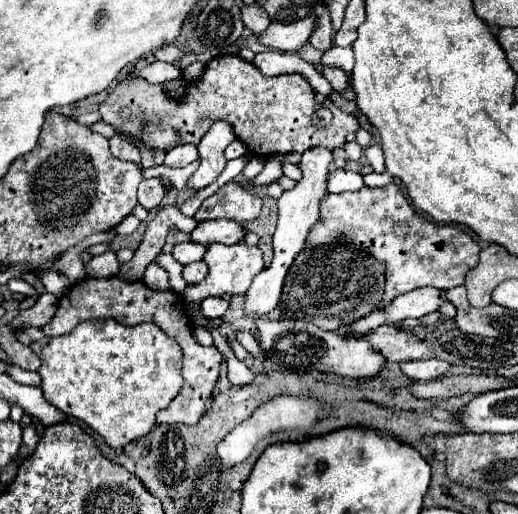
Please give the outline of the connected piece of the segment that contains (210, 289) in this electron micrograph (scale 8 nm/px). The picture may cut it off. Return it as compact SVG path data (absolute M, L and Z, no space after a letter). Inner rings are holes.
M237 243L237 245L209 245L203 261L209 267L207 277L199 283L199 285L187 285L187 289L181 293L181 297L189 303L199 303L205 297L211 295L237 295L237 293L245 293L245 289L249 289L251 281L255 279L257 273L261 273L263 269L263 257L261 257L261 249L259 247L251 247L247 243Z

